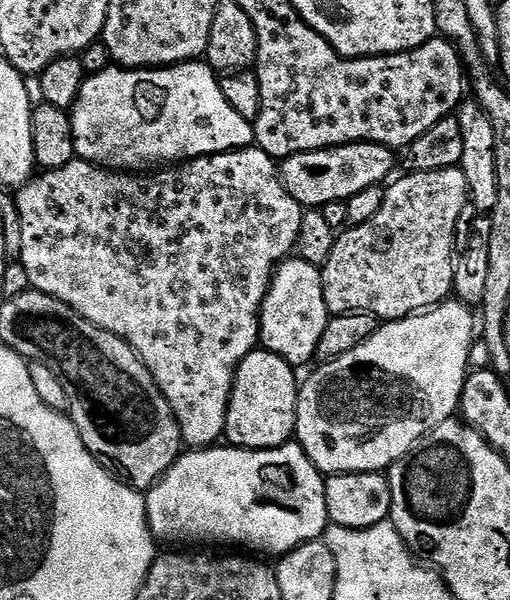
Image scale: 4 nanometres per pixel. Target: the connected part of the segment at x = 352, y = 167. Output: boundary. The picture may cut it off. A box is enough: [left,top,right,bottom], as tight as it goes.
[281,144,396,210]

